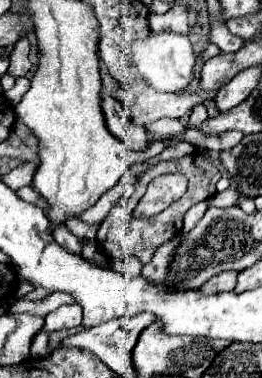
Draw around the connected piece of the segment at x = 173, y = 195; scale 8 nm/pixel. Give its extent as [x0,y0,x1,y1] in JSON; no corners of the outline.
[135,174,187,217]

